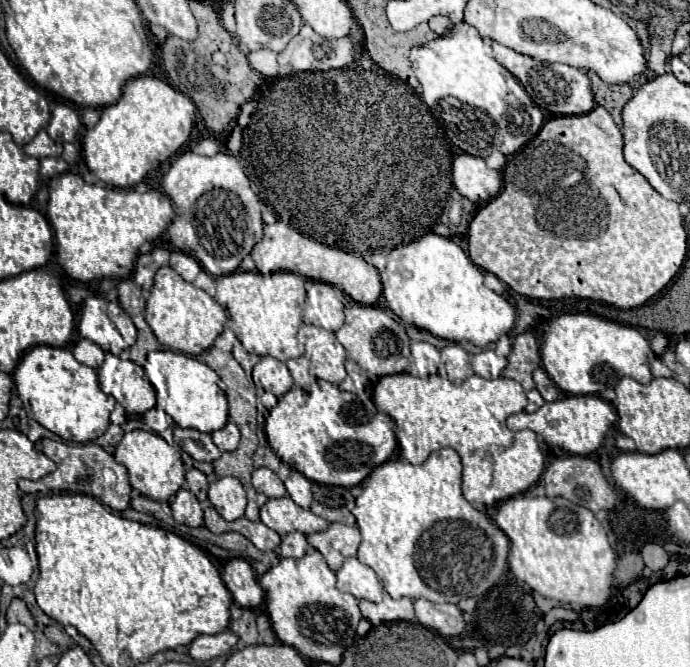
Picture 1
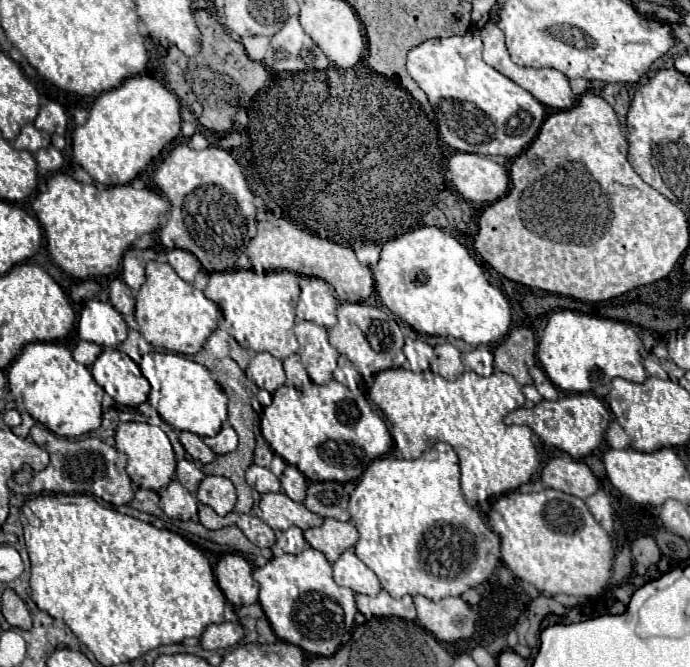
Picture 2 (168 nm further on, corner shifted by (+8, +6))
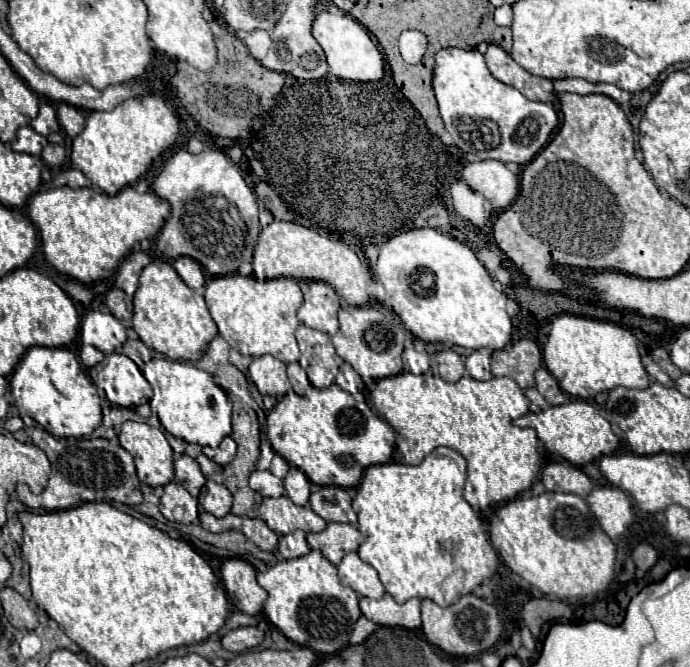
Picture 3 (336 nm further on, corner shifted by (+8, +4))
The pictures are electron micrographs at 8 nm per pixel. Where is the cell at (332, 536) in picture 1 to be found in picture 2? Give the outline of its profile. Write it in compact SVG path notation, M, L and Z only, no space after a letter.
M324 518L322 526L304 530L304 538L312 548L320 550L328 562L336 562L344 550L356 544L358 530L352 522Z

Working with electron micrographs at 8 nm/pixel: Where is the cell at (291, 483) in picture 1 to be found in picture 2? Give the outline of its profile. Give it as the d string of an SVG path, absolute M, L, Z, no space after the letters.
M286 466L284 474L280 476L280 484L282 484L282 490L286 492L286 496L290 496L294 502L302 502L304 496L306 496L306 478L304 474L294 468L294 466Z

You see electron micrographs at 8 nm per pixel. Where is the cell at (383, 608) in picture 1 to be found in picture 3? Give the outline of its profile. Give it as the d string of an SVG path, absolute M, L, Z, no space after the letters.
M384 594L380 600L372 598L362 598L360 600L362 614L376 622L378 626L398 626L398 628L408 628L416 630L420 628L420 600L412 598L404 604L398 604L390 594Z

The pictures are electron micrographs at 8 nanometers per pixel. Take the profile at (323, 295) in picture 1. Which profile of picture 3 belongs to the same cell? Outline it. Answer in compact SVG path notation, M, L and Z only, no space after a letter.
M300 280L300 288L304 294L304 304L298 310L298 318L304 326L326 332L334 336L338 332L338 310L340 300L336 292L324 284L314 280Z

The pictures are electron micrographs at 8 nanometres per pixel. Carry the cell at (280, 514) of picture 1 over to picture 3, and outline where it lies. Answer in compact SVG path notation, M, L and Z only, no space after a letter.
M288 496L264 498L258 508L258 518L278 534L290 534L298 528L304 532L322 532L328 526L312 508L296 506Z

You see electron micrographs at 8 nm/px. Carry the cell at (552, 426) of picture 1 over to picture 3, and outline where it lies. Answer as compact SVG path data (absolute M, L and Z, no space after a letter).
M528 388L528 390L524 390L524 394L530 400L532 412L514 420L514 424L522 426L522 428L534 428L538 438L544 442L544 446L552 454L560 454L574 466L586 466L588 462L602 458L604 454L616 452L618 436L612 432L610 422L600 416L600 412L594 408L594 404L590 404L586 400L572 400L572 402L566 402L560 406L550 406L536 388Z

